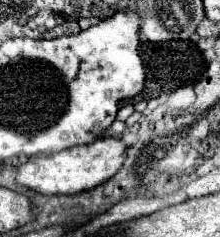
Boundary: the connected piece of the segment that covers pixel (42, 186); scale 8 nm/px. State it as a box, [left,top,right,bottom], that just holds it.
[17,137,127,195]

